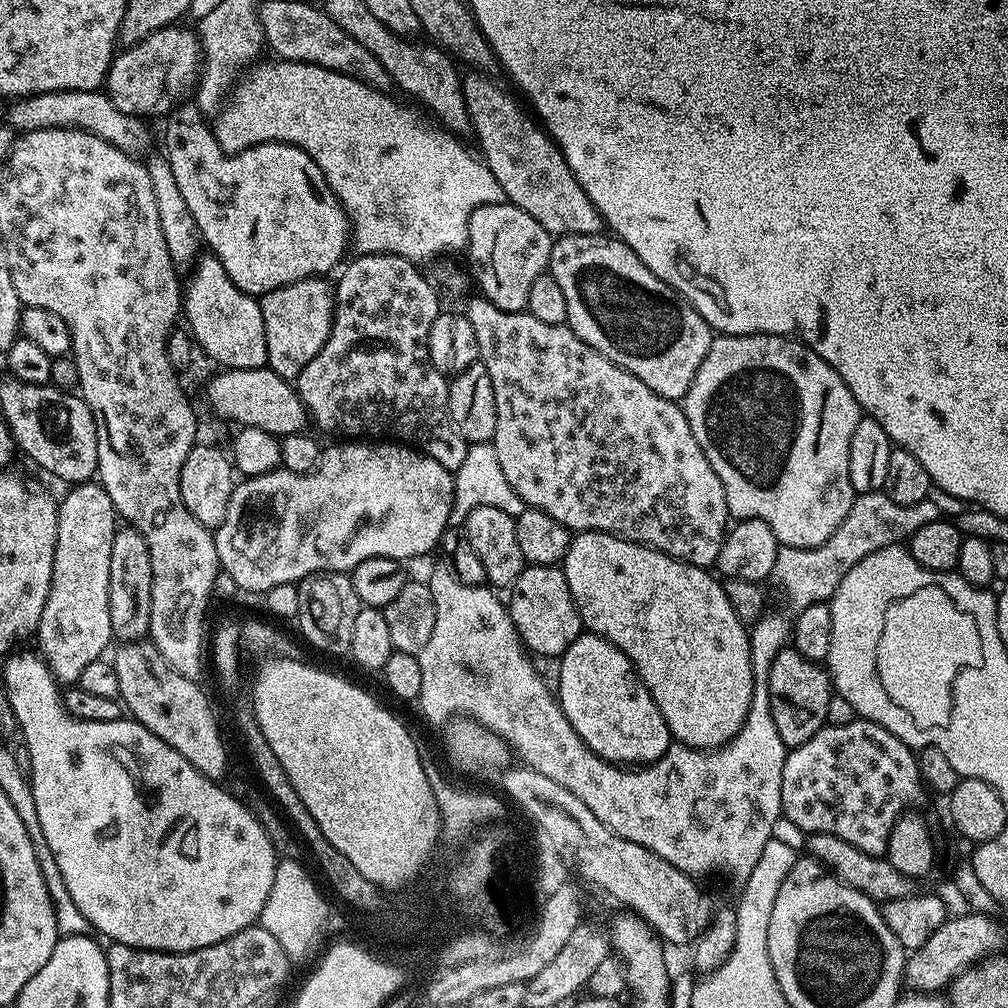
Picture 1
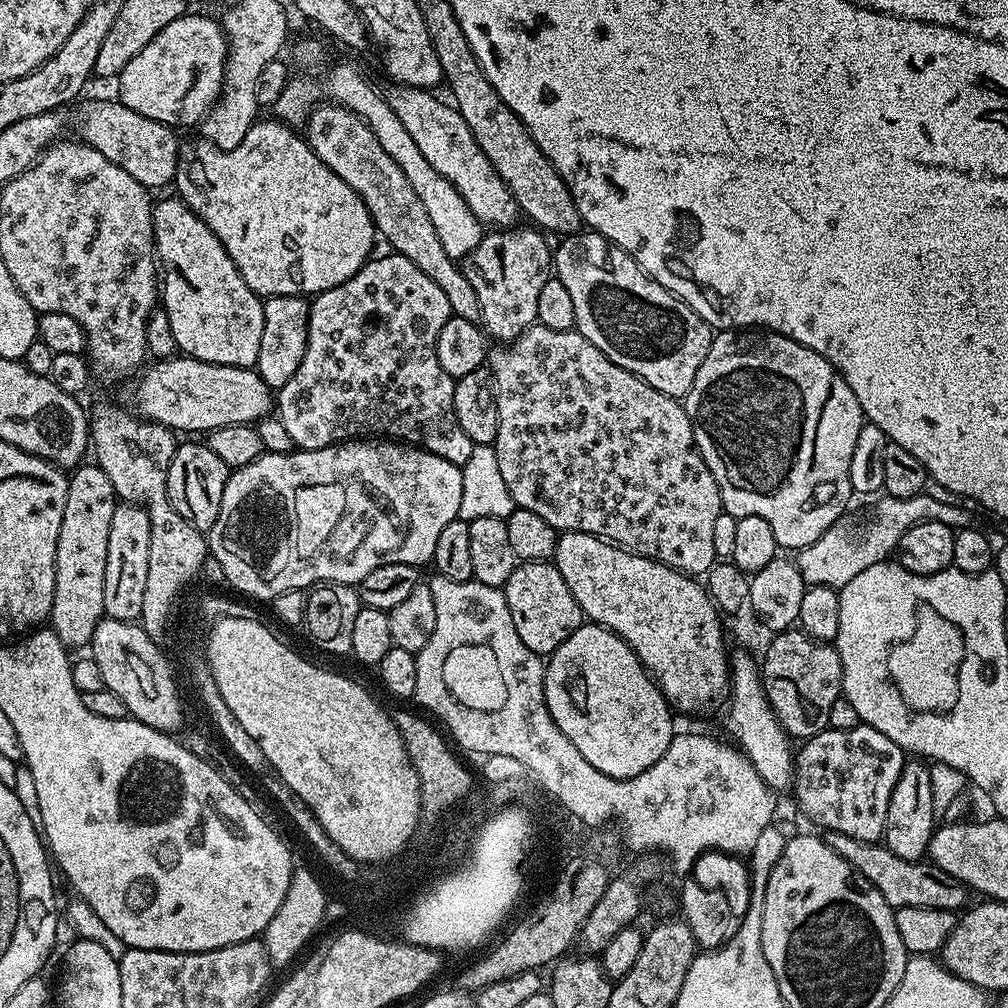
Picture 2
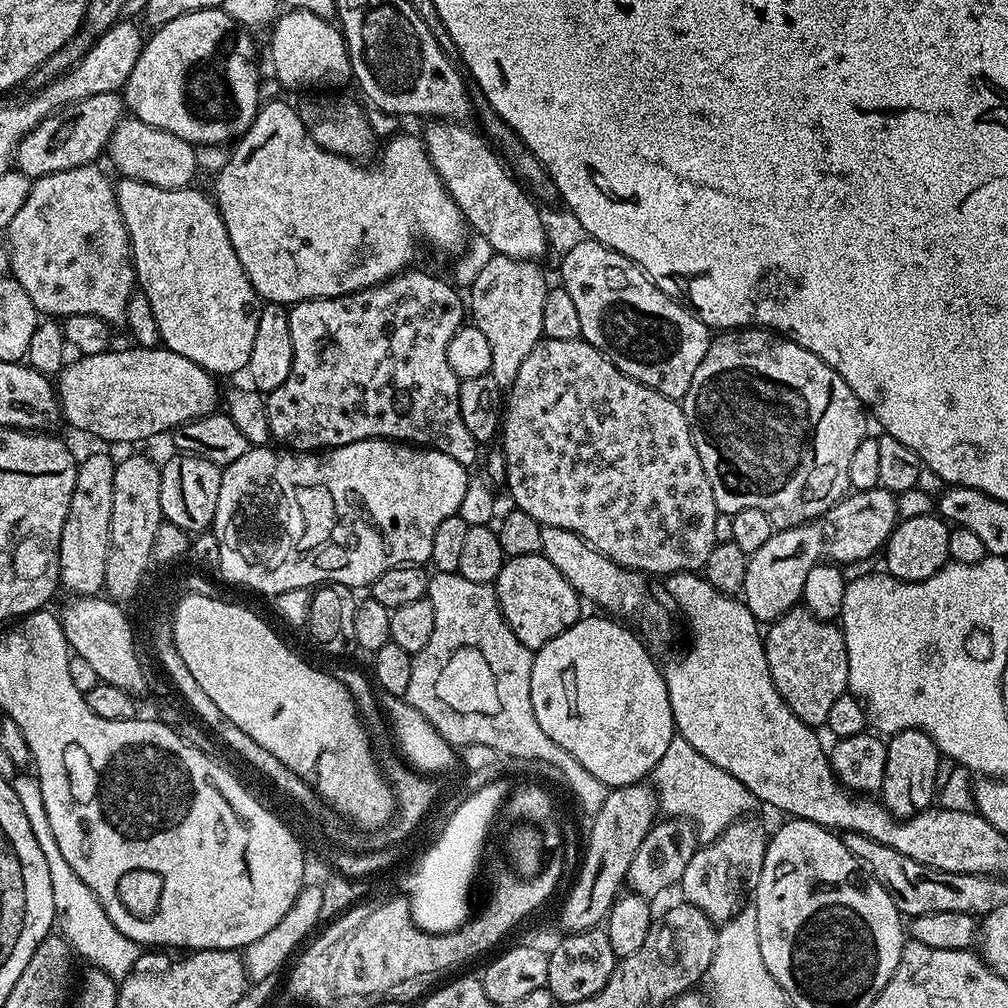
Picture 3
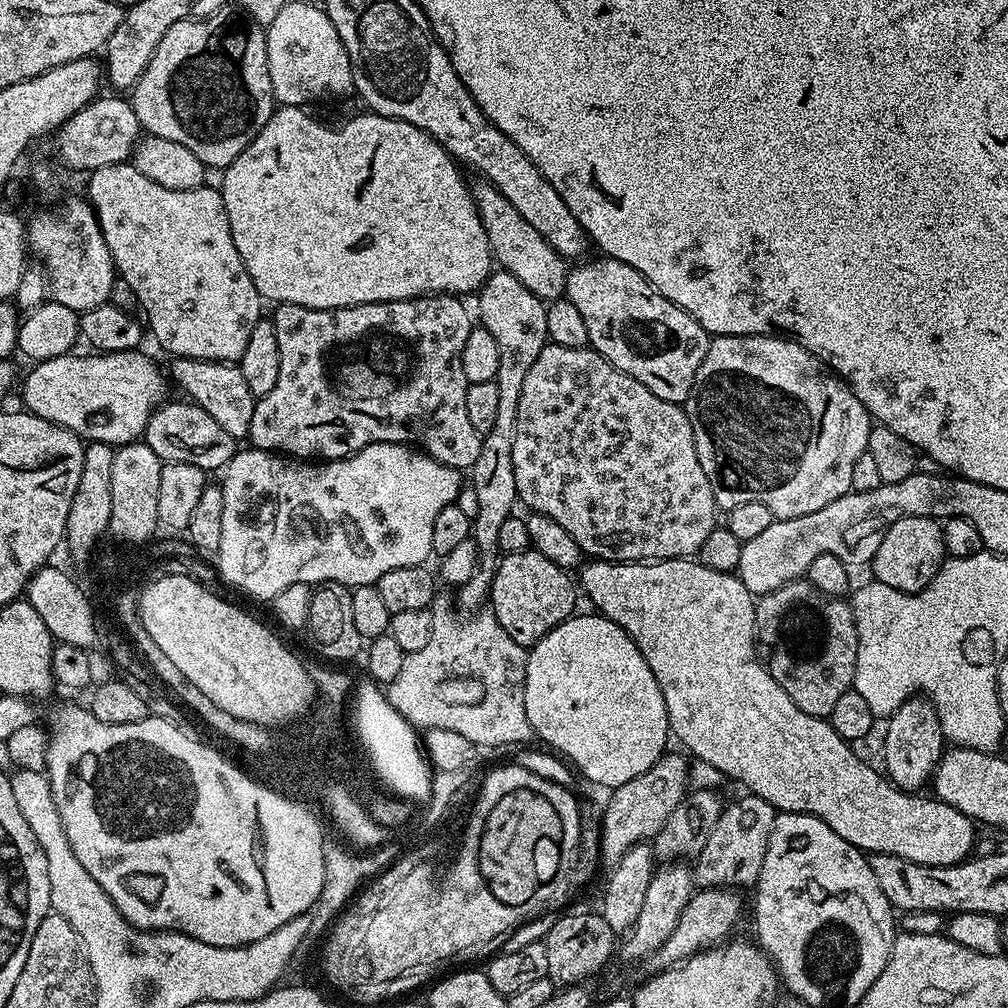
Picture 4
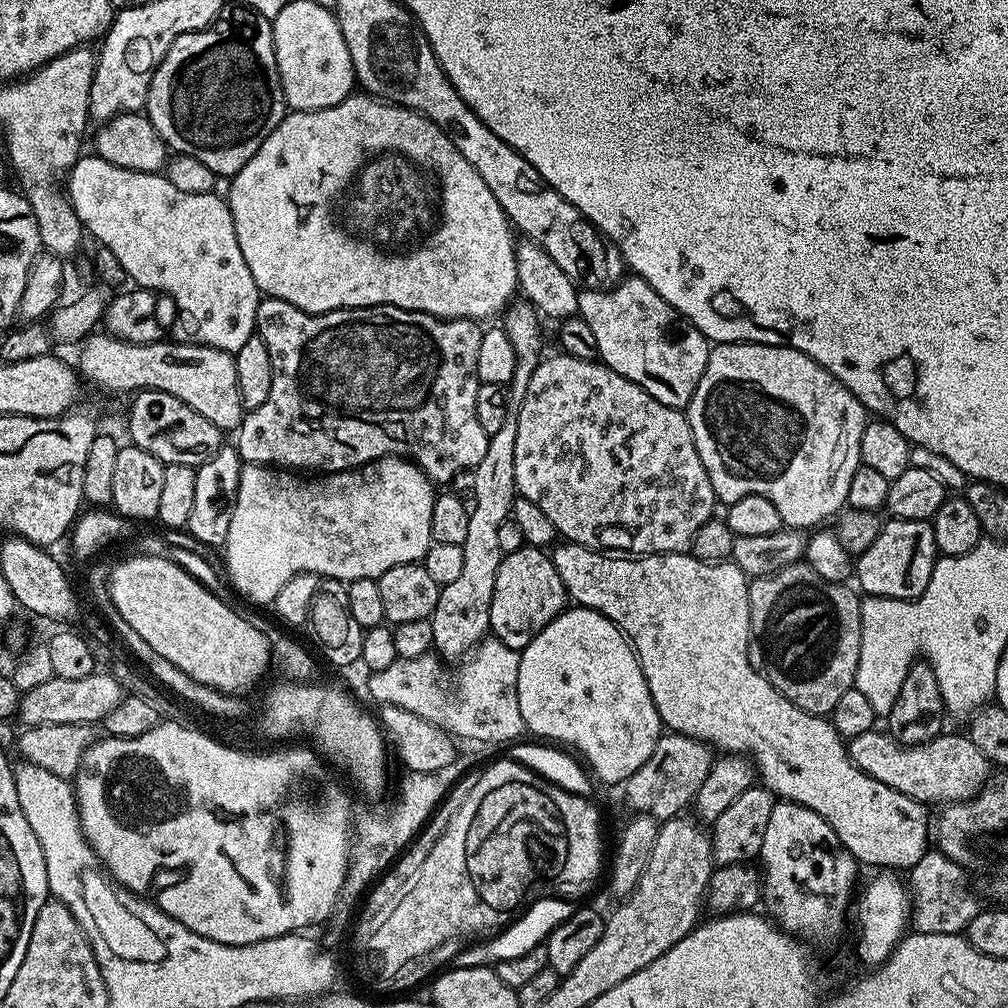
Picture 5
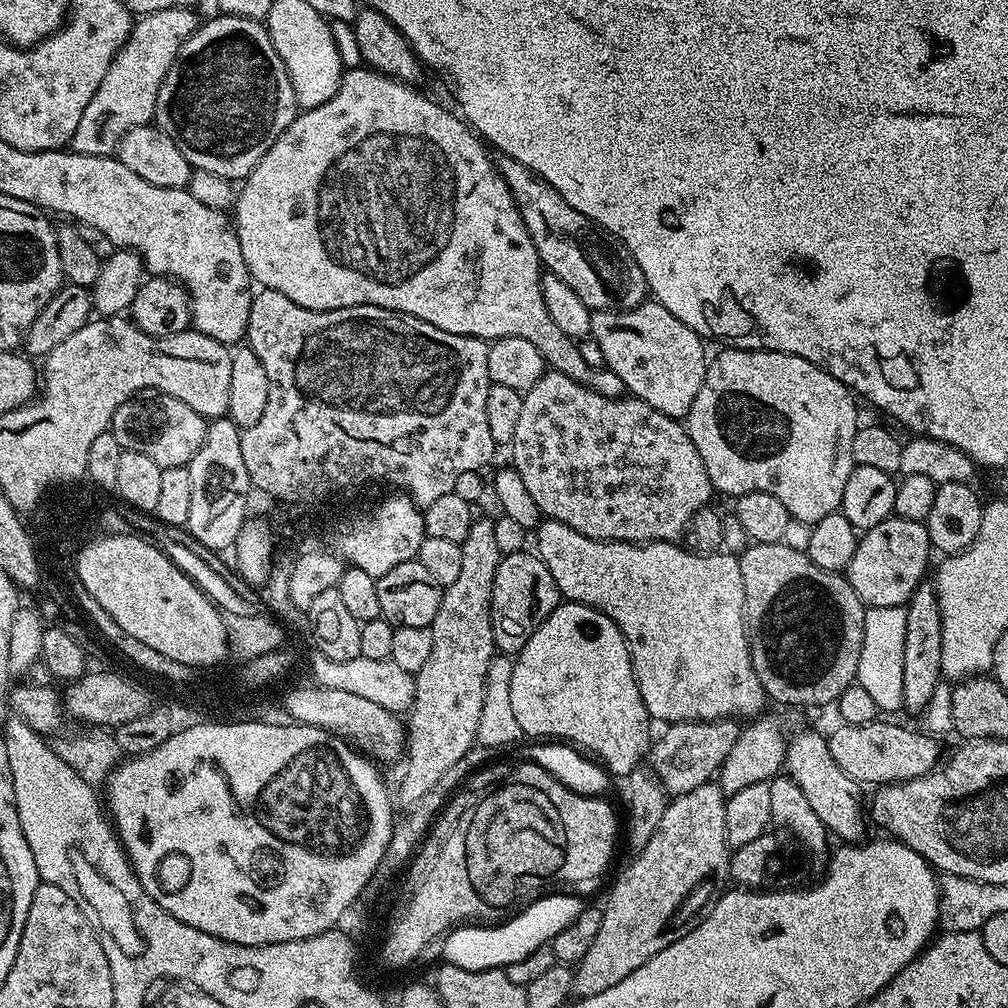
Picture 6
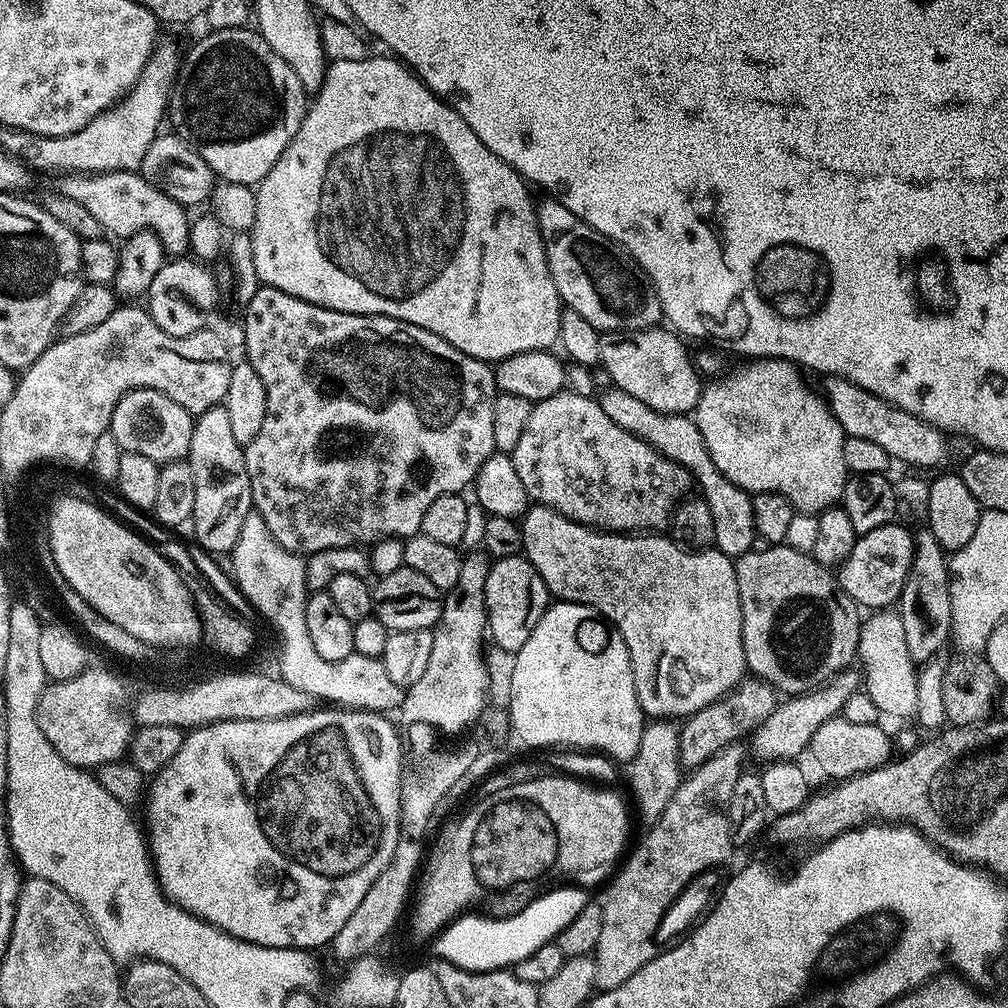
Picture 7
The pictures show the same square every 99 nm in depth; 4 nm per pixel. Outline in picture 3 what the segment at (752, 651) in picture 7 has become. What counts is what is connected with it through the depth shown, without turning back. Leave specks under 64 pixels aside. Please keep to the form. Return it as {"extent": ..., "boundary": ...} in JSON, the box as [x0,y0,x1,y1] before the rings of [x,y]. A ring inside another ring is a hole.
{"extent":[763,606,848,725],"boundary":[[[796,606],[767,625],[763,641],[772,681],[786,706],[804,724],[827,725],[834,702],[838,702],[838,698],[848,692],[848,655],[843,631],[835,623],[819,620],[807,608]]]}

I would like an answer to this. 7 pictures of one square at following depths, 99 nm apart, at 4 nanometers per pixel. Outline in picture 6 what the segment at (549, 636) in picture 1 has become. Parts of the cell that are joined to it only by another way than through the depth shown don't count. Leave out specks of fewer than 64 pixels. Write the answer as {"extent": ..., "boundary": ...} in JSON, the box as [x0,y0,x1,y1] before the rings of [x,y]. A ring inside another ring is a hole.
{"extent":[492,550,562,654],"boundary":[[[525,550],[509,556],[501,556],[500,565],[494,574],[492,587],[492,633],[497,649],[504,654],[521,652],[526,642],[542,626],[545,618],[561,603],[562,597],[550,570],[546,570],[546,562],[542,562],[535,551]]]}

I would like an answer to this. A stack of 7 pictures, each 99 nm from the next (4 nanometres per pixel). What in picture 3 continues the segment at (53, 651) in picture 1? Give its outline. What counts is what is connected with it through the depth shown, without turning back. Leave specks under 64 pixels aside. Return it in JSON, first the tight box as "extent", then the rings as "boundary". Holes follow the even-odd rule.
{"extent":[60,452,117,597],"boundary":[[[92,452],[76,465],[74,494],[62,526],[60,543],[60,584],[77,597],[104,592],[106,558],[110,554],[110,513],[114,502],[114,470],[117,461],[104,452]]]}

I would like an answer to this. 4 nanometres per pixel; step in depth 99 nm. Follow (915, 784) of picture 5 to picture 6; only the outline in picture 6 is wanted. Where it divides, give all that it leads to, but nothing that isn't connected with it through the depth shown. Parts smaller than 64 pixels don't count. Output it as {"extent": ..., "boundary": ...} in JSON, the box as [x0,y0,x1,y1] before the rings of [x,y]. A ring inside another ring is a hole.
{"extent":[826,718,941,785],"boundary":[[[880,718],[866,726],[841,723],[839,727],[826,736],[830,758],[834,758],[838,770],[857,785],[901,784],[903,780],[925,776],[941,763],[937,737],[923,731],[911,732],[900,724],[883,724]]]}

